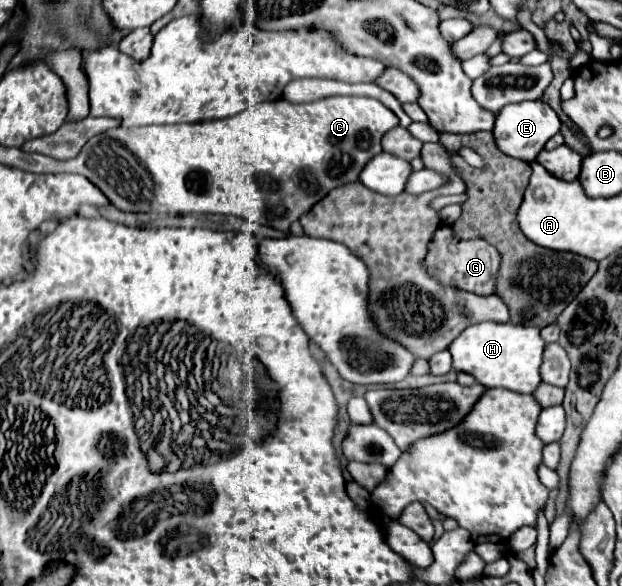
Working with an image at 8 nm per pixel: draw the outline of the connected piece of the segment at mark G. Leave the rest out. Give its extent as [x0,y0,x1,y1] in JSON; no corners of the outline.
[426,226,502,296]

